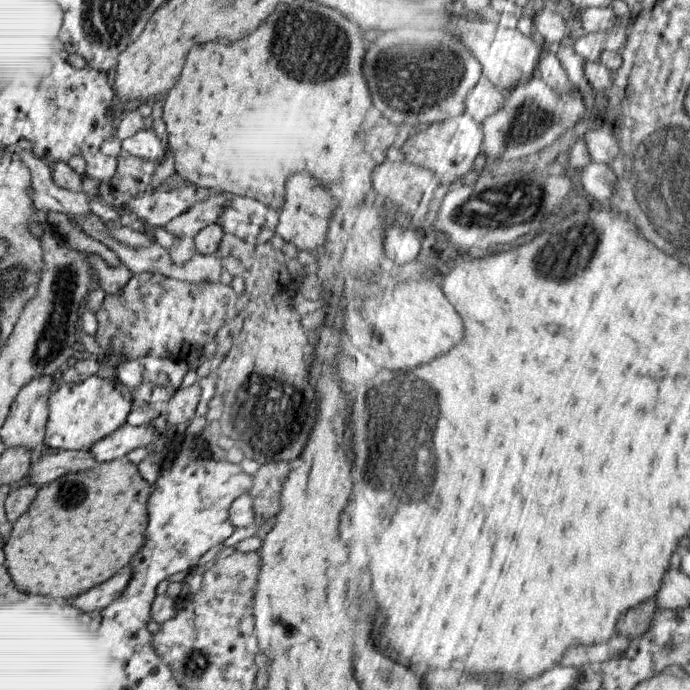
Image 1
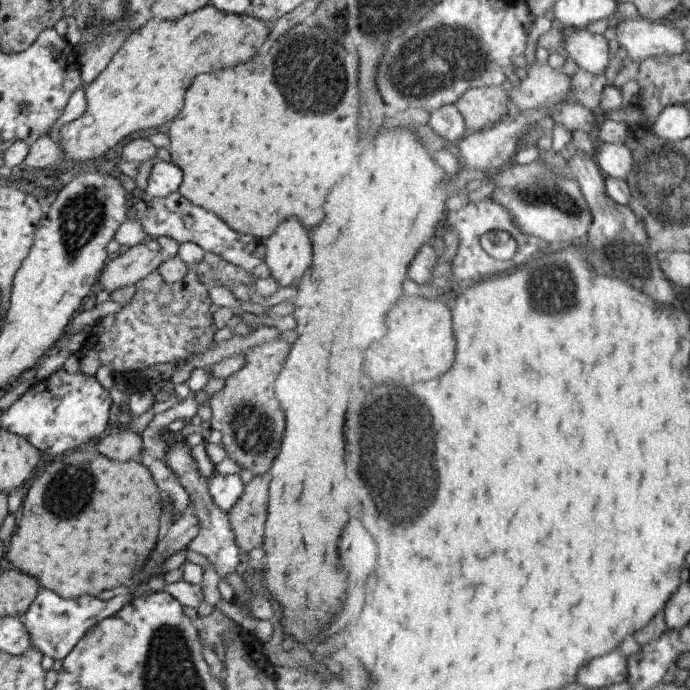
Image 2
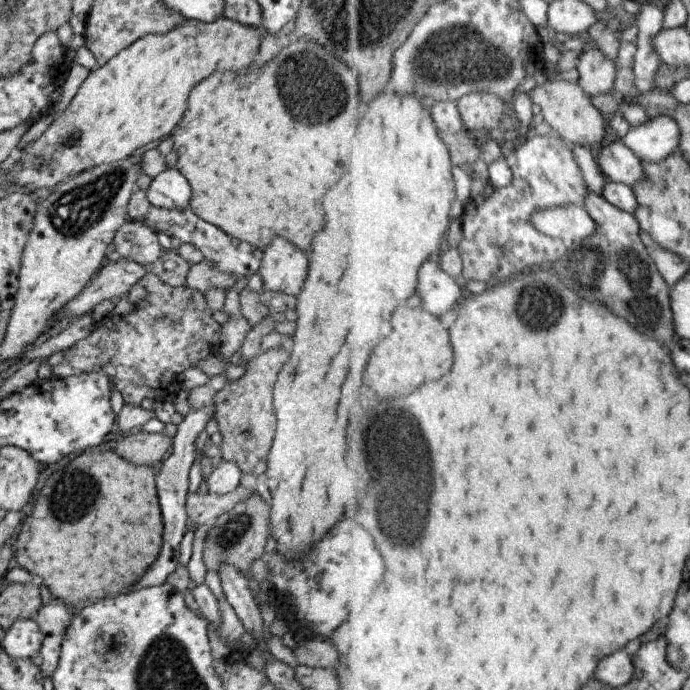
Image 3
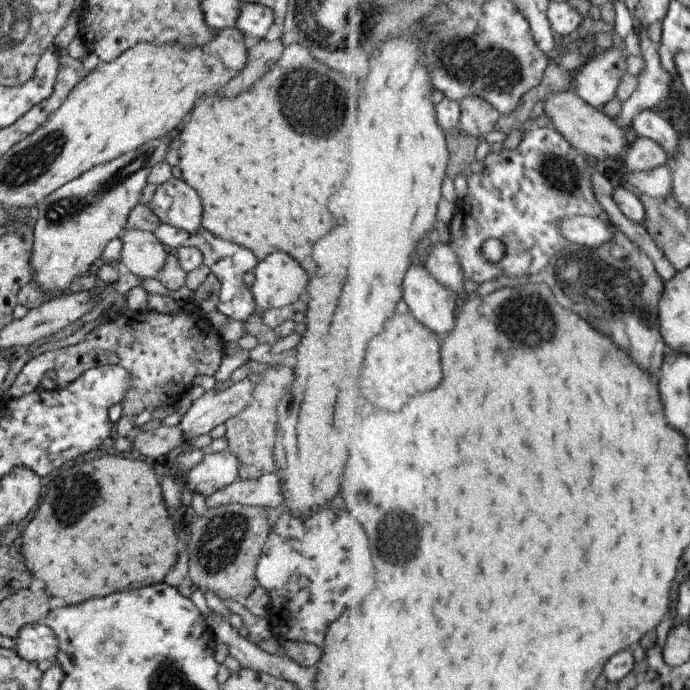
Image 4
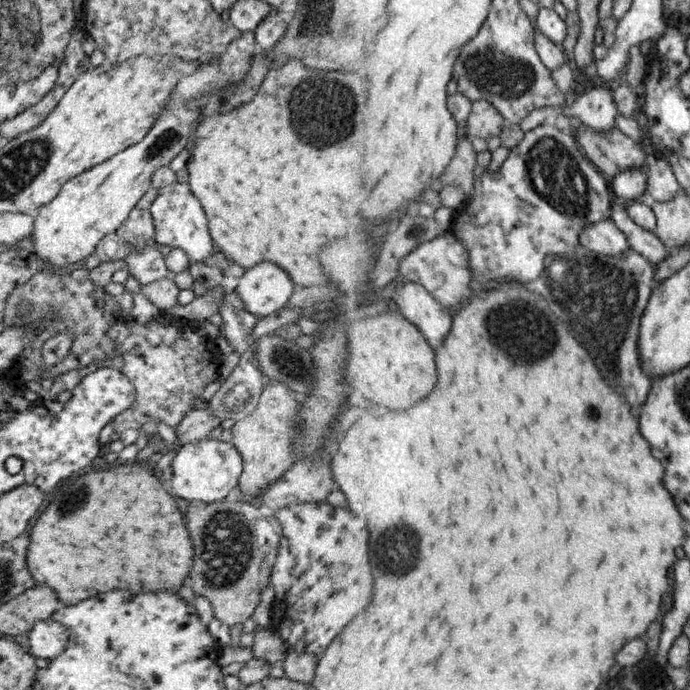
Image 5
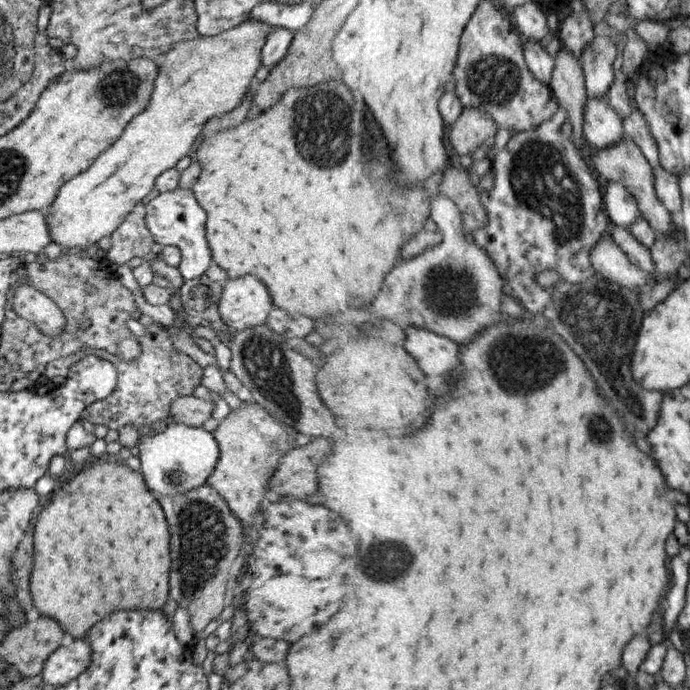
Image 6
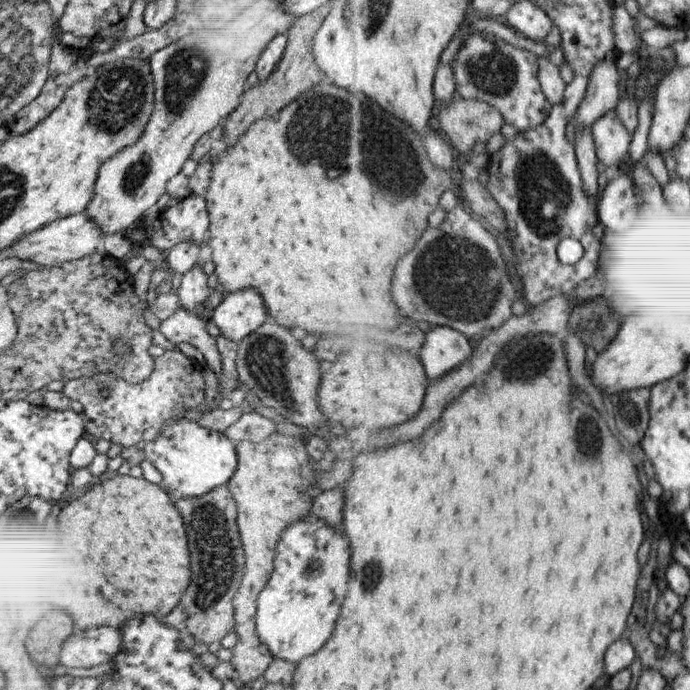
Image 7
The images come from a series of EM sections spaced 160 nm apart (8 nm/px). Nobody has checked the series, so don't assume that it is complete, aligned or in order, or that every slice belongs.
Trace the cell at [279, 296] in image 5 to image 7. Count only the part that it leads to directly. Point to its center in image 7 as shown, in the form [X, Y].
[240, 313]

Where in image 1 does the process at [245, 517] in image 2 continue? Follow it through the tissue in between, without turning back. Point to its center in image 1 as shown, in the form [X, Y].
[266, 485]

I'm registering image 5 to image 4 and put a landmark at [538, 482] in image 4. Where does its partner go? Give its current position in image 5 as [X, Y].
[537, 477]

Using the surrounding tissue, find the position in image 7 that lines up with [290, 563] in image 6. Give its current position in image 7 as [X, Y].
[307, 576]

